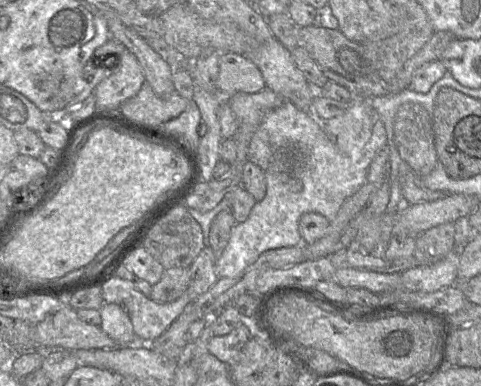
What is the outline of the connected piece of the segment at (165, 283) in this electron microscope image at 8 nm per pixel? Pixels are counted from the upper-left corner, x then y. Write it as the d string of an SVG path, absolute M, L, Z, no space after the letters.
M189 267L165 269L161 279L152 286L149 298L157 303L169 303L179 298L190 284Z

